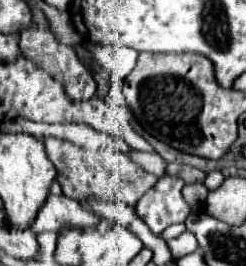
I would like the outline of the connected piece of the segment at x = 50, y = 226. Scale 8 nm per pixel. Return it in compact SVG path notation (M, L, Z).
M49 196L43 208L39 210L33 230L39 232L61 232L65 228L91 228L101 218L79 204L77 200L71 200L67 196Z

